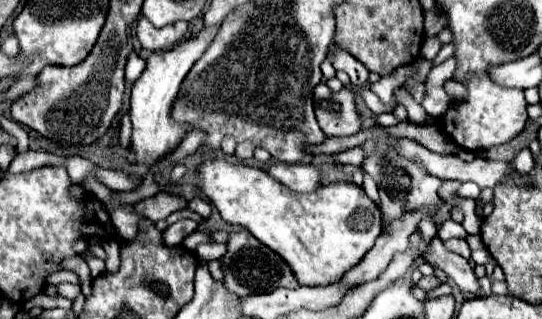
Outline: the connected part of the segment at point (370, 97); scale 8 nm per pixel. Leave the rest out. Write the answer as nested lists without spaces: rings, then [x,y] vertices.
[[[363,87],[363,89],[361,89],[361,97],[365,99],[367,107],[369,107],[373,113],[377,113],[377,115],[379,115],[379,113],[387,113],[387,107],[379,101],[379,97],[377,97],[375,93],[369,91],[369,87]]]

